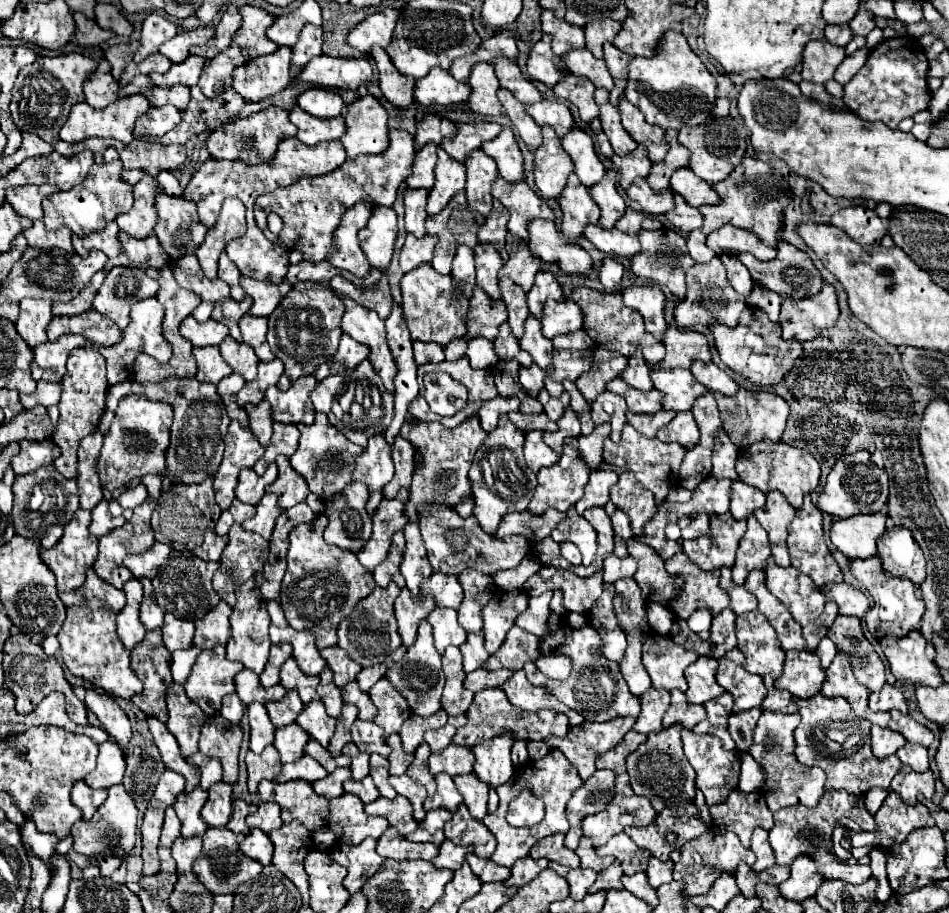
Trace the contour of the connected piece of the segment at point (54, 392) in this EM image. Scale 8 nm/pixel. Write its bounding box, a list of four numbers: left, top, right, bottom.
[34,382,60,408]

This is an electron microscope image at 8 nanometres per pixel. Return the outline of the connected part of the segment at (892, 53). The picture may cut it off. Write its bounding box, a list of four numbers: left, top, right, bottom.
[844,36,930,128]

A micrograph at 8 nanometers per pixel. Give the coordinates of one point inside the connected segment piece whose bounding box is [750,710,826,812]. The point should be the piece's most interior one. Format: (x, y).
(788, 783)

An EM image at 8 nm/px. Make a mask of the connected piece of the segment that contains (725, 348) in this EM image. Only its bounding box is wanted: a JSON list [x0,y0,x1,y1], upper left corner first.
[712,308,804,388]

